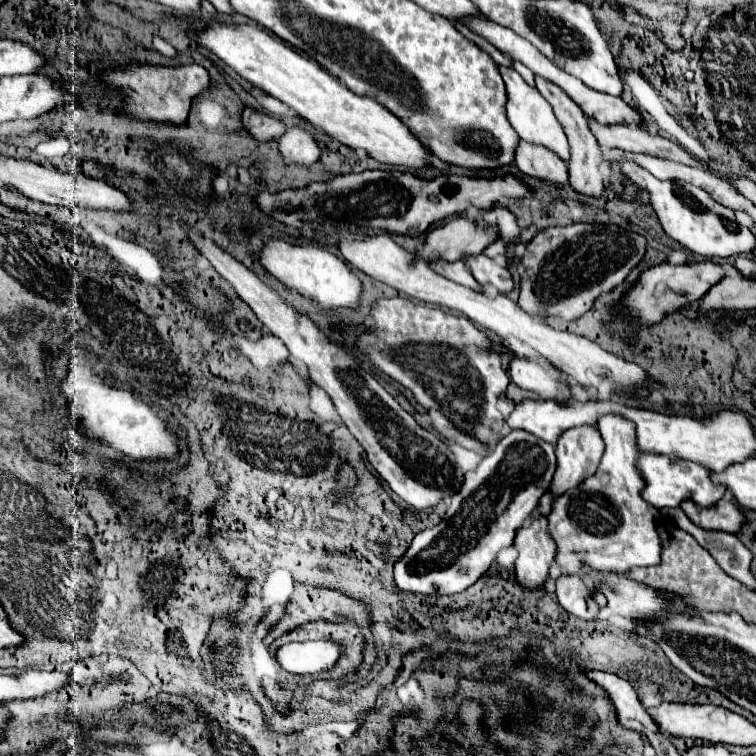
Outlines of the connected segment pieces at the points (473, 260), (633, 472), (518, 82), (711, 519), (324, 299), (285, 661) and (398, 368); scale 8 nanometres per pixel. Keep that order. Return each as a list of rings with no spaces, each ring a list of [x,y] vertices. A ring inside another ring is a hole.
[[[477,255],[477,257],[465,257],[465,263],[469,265],[473,277],[483,285],[483,287],[491,287],[497,293],[511,293],[515,283],[513,283],[513,275],[509,273],[507,267],[497,265],[493,259],[485,257],[485,255]]]
[[[605,415],[597,425],[605,441],[605,453],[599,469],[593,477],[585,479],[567,495],[561,495],[553,503],[549,519],[549,535],[557,543],[555,561],[567,575],[583,575],[583,567],[595,573],[615,571],[625,573],[633,567],[649,567],[661,563],[661,541],[655,531],[659,511],[649,507],[639,495],[643,479],[635,467],[637,445],[633,437],[633,423],[619,415]],[[575,519],[589,519],[589,531],[583,529]]]
[[[501,67],[501,75],[505,79],[507,97],[509,97],[507,99],[507,119],[517,129],[519,137],[523,141],[527,141],[527,143],[543,145],[549,151],[553,151],[555,155],[559,155],[563,161],[569,161],[569,141],[567,141],[567,135],[565,135],[561,123],[557,121],[557,117],[555,117],[553,107],[549,105],[549,101],[545,97],[541,97],[541,93],[537,89],[529,87],[515,69]]]
[[[685,501],[681,503],[681,509],[695,525],[703,529],[721,529],[727,533],[735,533],[745,523],[745,517],[733,501],[721,501],[717,509],[701,509],[693,501]]]
[[[273,239],[259,253],[259,261],[271,275],[275,275],[287,287],[313,299],[323,309],[339,309],[339,307],[355,309],[359,305],[359,293],[361,293],[359,279],[345,265],[343,259],[335,257],[333,253],[329,253],[321,247],[297,247],[297,245],[285,243],[281,239]]]
[[[333,639],[287,643],[277,649],[275,659],[289,675],[319,675],[331,671],[343,657],[343,645]]]
[[[377,299],[369,311],[373,327],[357,335],[357,349],[369,357],[371,365],[393,381],[409,389],[415,401],[427,409],[439,409],[459,431],[475,437],[485,445],[493,445],[503,437],[505,417],[497,409],[499,397],[507,391],[509,377],[501,365],[501,357],[491,349],[489,337],[477,329],[465,315],[453,315],[439,307],[419,305],[409,299]]]

